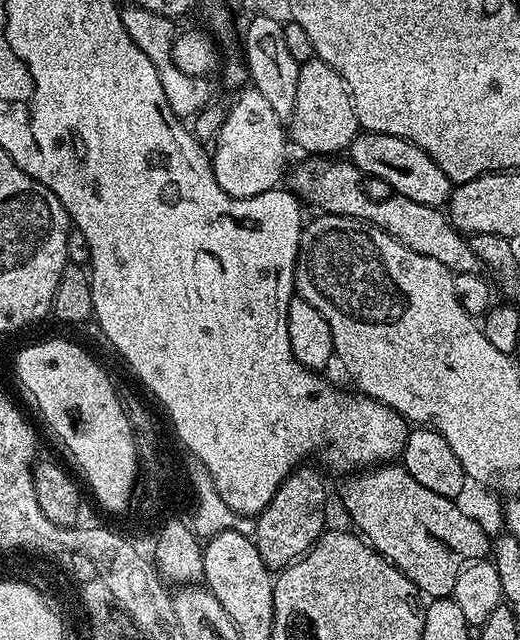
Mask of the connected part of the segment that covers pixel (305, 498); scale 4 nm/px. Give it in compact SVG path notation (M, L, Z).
M303 463L291 470L255 522L255 546L261 559L272 571L282 571L304 557L328 524L327 513L323 510L323 504L327 501L327 485L322 475L309 466Z

